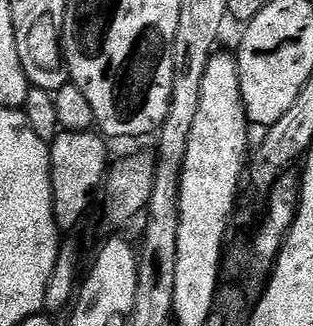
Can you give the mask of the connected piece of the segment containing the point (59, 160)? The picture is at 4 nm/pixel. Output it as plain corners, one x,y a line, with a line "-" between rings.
61,130
60,134
51,140
48,152
50,153
54,215
61,232
68,233
68,231
74,230
83,221
84,214
87,213
88,206
92,203
92,198
95,195
97,198
110,170
107,145
109,146
95,130

